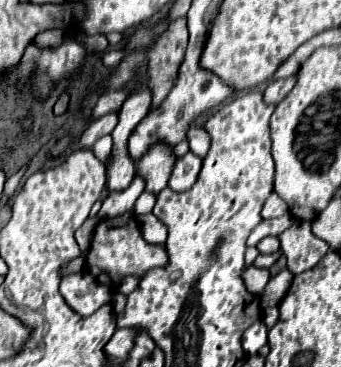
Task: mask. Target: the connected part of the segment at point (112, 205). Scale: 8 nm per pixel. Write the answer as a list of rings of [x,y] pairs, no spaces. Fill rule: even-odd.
[[[136,177],[128,189],[124,191],[108,191],[106,199],[102,201],[102,209],[98,213],[100,219],[106,219],[106,217],[114,217],[114,215],[122,215],[126,211],[132,211],[134,209],[134,203],[136,199],[140,197],[140,193],[144,191],[144,179]]]

